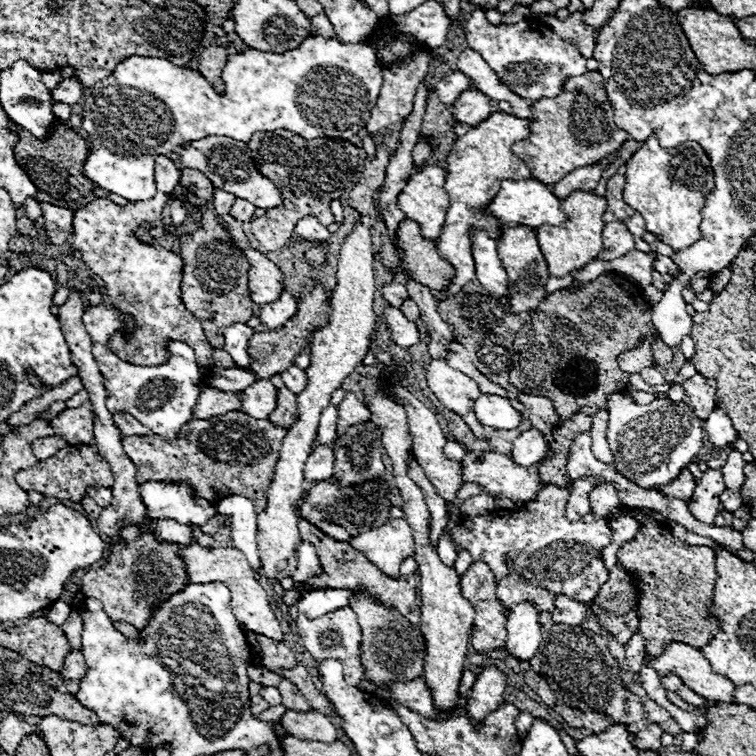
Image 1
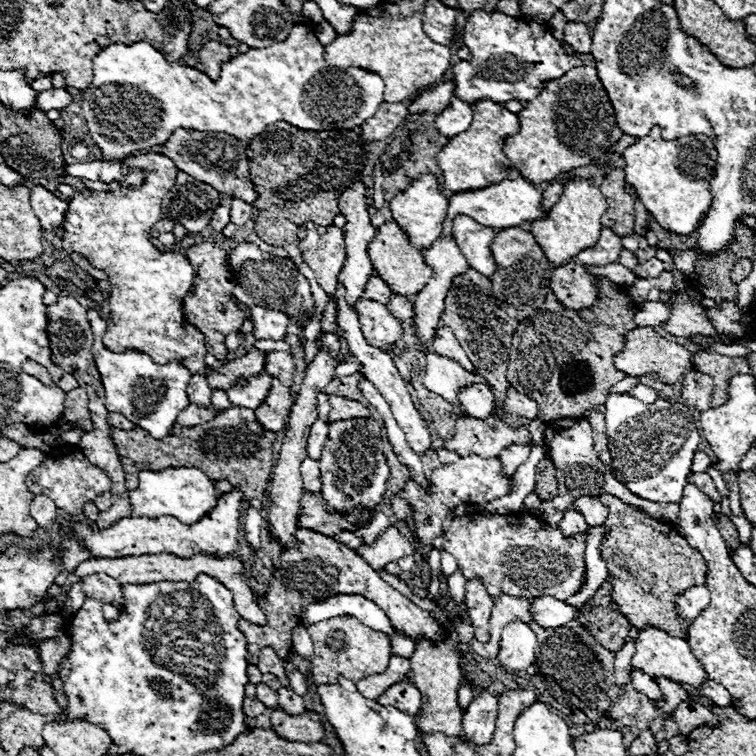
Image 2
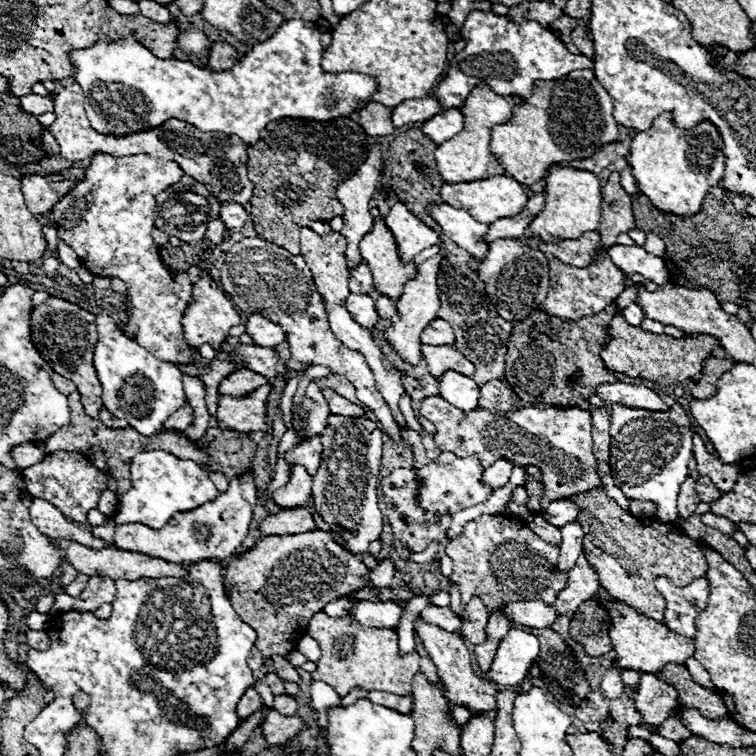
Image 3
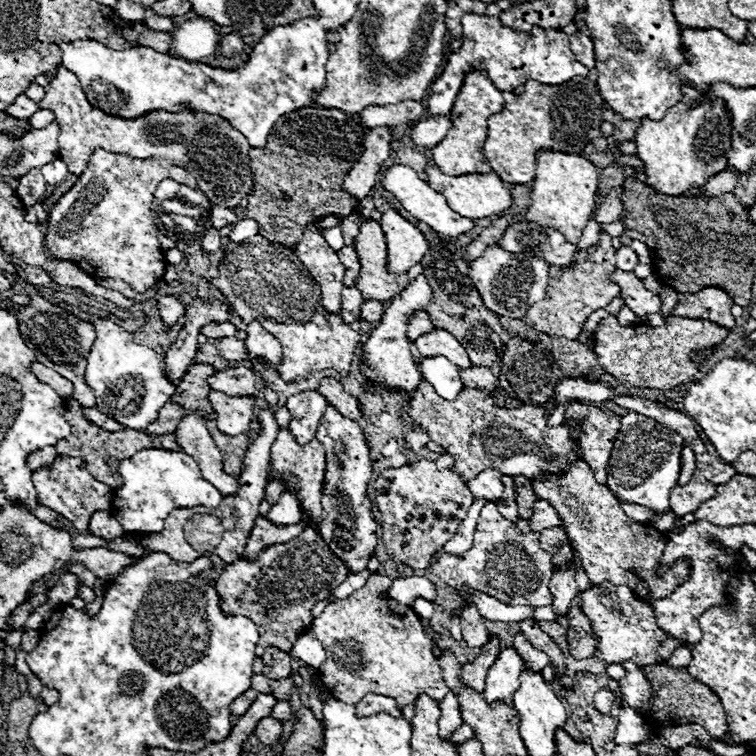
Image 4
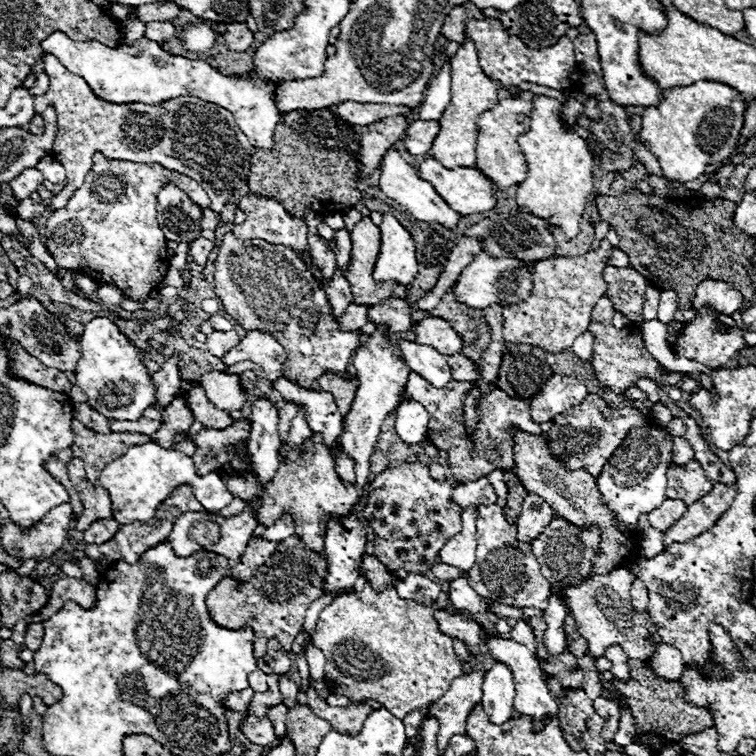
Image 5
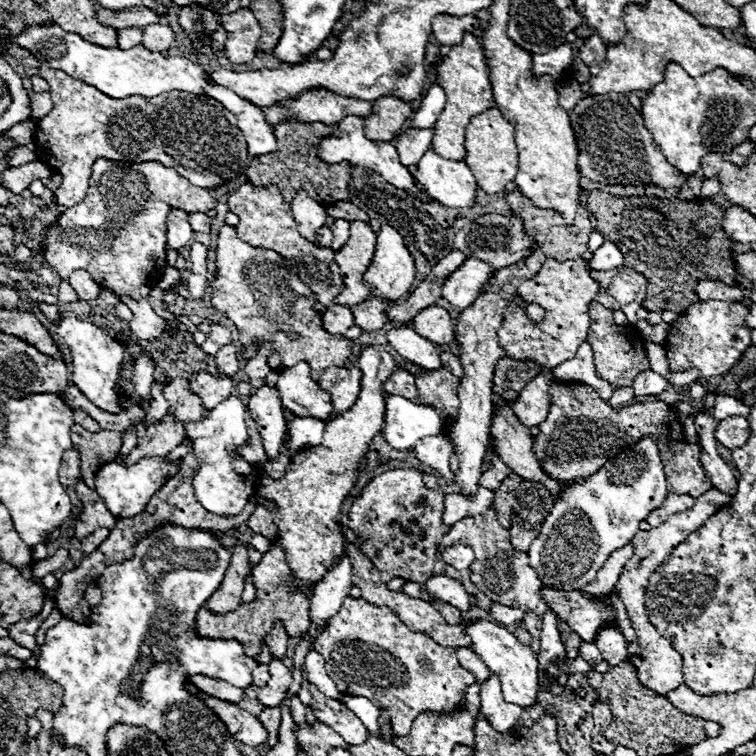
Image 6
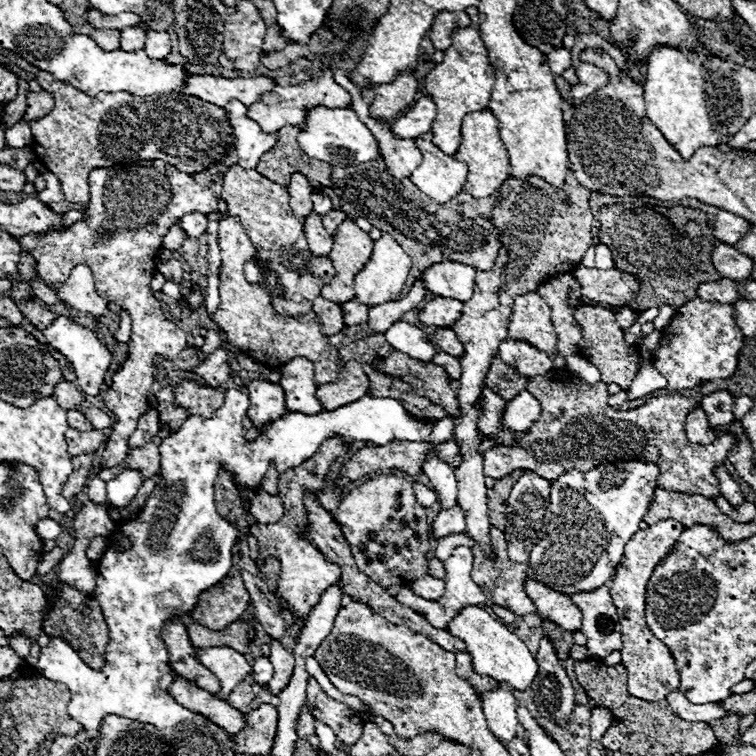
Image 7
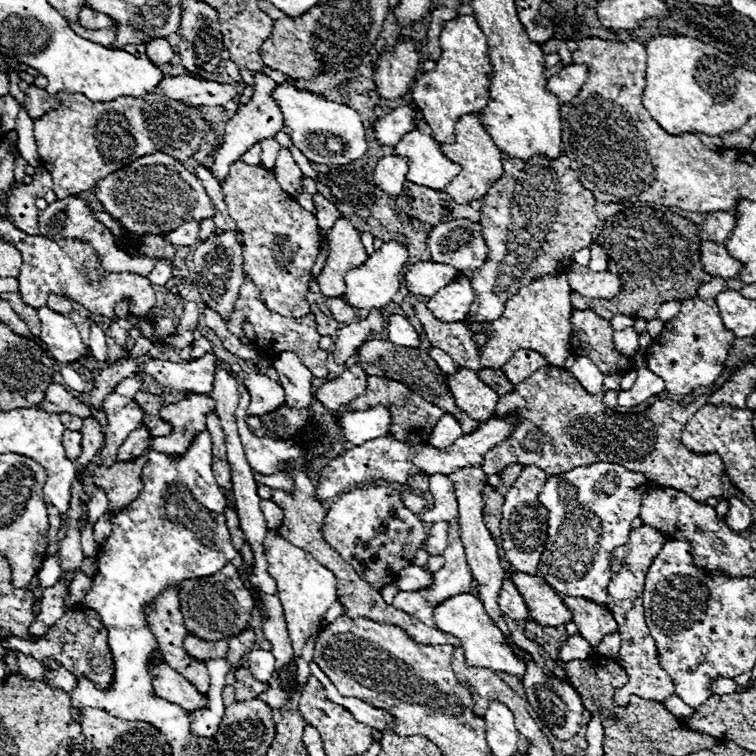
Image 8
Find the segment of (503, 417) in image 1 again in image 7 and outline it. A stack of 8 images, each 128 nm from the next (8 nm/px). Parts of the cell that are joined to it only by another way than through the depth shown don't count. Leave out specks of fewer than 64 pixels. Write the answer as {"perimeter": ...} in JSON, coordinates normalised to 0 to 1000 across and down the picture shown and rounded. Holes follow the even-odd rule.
{"perimeter":[[[534,423],[521,426],[508,444],[519,460],[524,460],[550,476],[571,476],[571,471],[577,468],[574,455],[566,447],[566,442],[542,426],[534,426]]]}

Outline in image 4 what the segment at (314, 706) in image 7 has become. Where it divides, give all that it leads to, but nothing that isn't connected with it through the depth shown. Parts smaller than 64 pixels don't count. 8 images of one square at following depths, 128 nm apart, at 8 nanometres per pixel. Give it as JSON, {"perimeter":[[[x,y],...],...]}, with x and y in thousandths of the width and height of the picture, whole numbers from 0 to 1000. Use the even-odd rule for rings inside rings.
{"perimeter":[[[487,918],[481,921],[474,931],[468,931],[471,937],[471,947],[476,950],[484,950],[484,947],[492,947],[497,942],[511,942],[516,947],[532,947],[532,942],[526,939],[524,929],[513,921],[500,921],[500,918]]]}

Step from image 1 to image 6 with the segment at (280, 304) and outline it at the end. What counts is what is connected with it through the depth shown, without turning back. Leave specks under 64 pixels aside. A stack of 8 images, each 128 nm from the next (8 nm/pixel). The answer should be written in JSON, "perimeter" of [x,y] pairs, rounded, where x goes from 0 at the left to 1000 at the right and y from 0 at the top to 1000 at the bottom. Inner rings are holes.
{"perimeter":[[[299,455],[288,468],[286,468],[286,487],[288,497],[310,497],[315,492],[315,479],[317,479],[317,466],[312,458]],[[347,455],[347,460],[341,463],[341,471],[325,476],[325,489],[328,489],[331,500],[352,500],[352,495],[360,492],[360,487],[352,479],[354,471],[357,471],[357,460],[352,455]]]}

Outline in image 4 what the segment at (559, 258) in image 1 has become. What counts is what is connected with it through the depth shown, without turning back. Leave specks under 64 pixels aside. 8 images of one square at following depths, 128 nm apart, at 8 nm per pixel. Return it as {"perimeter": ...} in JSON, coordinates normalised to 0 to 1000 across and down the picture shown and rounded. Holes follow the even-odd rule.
{"perimeter":[[[730,198],[709,201],[709,233],[701,243],[701,272],[693,288],[722,296],[746,310],[754,323],[765,323],[770,304],[783,283],[791,254],[791,222],[770,204],[749,204]]]}

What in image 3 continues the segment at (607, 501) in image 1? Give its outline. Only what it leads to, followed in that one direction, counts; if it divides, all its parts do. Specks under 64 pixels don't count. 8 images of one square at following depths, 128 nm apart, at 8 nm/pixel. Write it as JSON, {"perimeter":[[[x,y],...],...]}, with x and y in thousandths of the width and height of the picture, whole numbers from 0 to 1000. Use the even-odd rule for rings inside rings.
{"perimeter":[[[735,661],[728,664],[728,669],[722,672],[722,690],[743,698],[749,696],[754,688],[762,688],[765,683],[765,669],[757,667],[754,661]]]}

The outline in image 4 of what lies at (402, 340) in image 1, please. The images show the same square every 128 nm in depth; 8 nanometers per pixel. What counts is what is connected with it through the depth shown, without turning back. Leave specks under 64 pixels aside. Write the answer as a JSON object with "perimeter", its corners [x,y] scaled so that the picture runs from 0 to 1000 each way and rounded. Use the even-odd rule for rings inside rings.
{"perimeter":[[[463,378],[452,381],[452,402],[450,402],[452,413],[450,413],[450,418],[458,429],[466,429],[474,423],[479,399],[481,399],[481,394],[479,394],[479,386],[474,386],[474,381],[463,381]]]}

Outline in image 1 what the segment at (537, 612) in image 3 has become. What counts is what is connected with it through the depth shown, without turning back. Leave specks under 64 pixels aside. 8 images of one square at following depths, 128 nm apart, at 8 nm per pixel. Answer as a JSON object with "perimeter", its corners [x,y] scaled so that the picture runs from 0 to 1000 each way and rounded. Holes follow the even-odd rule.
{"perimeter":[[[738,788],[733,794],[733,807],[728,810],[733,825],[749,825],[749,828],[765,828],[770,820],[778,820],[780,807],[765,794],[754,794],[751,788]]]}

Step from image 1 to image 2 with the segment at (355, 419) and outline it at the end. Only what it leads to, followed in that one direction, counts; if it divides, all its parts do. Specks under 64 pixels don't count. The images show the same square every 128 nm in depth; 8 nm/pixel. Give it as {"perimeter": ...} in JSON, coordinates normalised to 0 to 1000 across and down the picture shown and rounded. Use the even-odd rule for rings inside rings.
{"perimeter":[[[437,521],[434,524],[437,529],[437,550],[434,550],[434,558],[442,558],[442,556],[458,556],[463,550],[489,550],[487,540],[471,529],[460,529],[460,526],[452,526],[452,524],[442,524]]]}

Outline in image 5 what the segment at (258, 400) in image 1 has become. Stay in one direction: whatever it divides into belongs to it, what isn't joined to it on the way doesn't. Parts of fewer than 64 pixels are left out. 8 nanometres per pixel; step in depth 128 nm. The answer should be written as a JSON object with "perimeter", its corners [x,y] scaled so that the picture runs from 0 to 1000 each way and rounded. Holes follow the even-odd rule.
{"perimeter":[[[272,492],[262,500],[265,511],[270,513],[272,524],[286,540],[294,542],[317,542],[323,534],[317,500],[315,495],[299,495],[299,492]]]}

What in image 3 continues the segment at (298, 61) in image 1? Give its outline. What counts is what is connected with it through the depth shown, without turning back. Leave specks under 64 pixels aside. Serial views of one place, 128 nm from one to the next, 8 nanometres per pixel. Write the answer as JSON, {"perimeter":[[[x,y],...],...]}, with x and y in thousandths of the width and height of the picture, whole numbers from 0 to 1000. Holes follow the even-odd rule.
{"perimeter":[[[381,26],[376,29],[362,48],[357,48],[352,56],[344,56],[339,58],[331,69],[325,69],[323,79],[312,82],[304,93],[291,93],[291,95],[283,95],[283,93],[275,93],[275,90],[262,90],[251,82],[243,82],[243,79],[233,79],[233,77],[206,77],[193,61],[188,61],[183,53],[177,50],[167,50],[167,53],[159,53],[159,56],[151,56],[151,58],[140,58],[140,56],[130,56],[119,63],[111,63],[111,66],[95,66],[93,69],[93,82],[101,87],[101,95],[98,95],[98,106],[108,114],[111,119],[111,127],[114,127],[114,135],[111,135],[111,143],[114,143],[114,151],[116,151],[116,159],[119,164],[130,172],[130,175],[151,175],[151,177],[167,177],[167,175],[183,175],[183,172],[193,172],[193,169],[206,169],[209,164],[220,161],[222,156],[235,156],[235,159],[243,159],[265,172],[291,172],[291,175],[299,175],[299,177],[312,177],[315,183],[320,183],[328,193],[336,193],[341,185],[344,185],[344,175],[352,169],[354,161],[365,159],[365,156],[376,156],[378,151],[389,151],[389,156],[413,156],[413,159],[439,159],[439,156],[447,156],[447,153],[463,153],[468,148],[468,140],[474,138],[474,132],[484,132],[495,119],[497,119],[497,108],[489,103],[489,101],[481,101],[481,98],[468,98],[468,95],[452,95],[447,101],[442,98],[434,98],[426,93],[423,87],[423,79],[426,79],[426,71],[429,71],[429,63],[423,58],[423,37],[415,32],[415,29],[407,29],[407,26]]]}

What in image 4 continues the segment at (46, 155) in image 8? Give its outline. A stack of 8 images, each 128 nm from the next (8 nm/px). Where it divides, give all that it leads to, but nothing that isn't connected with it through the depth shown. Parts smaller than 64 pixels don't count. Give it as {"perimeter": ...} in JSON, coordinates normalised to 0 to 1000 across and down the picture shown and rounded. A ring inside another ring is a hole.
{"perimeter":[[[82,85],[74,90],[66,111],[61,114],[61,127],[50,135],[53,143],[66,146],[77,164],[77,201],[79,212],[87,214],[90,228],[106,233],[122,201],[135,196],[148,204],[167,204],[175,209],[217,209],[230,220],[246,222],[259,238],[262,249],[272,257],[278,270],[288,270],[294,275],[310,275],[320,262],[333,251],[333,228],[331,228],[331,190],[328,185],[304,167],[294,153],[283,153],[275,148],[257,148],[243,143],[238,148],[196,148],[183,156],[156,156],[135,148],[122,140],[108,122],[106,106],[101,98],[87,93]]]}

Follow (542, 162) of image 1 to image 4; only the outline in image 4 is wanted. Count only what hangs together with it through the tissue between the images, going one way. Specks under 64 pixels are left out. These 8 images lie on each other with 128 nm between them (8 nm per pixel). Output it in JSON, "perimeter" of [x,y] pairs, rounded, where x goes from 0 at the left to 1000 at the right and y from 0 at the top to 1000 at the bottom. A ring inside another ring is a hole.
{"perimeter":[[[762,101],[754,111],[722,114],[706,106],[696,108],[693,124],[683,135],[667,138],[664,148],[643,159],[646,180],[640,188],[640,206],[653,230],[669,243],[698,243],[709,233],[709,198],[728,196],[743,201],[770,201],[772,190],[794,177],[796,127],[788,108]]]}

